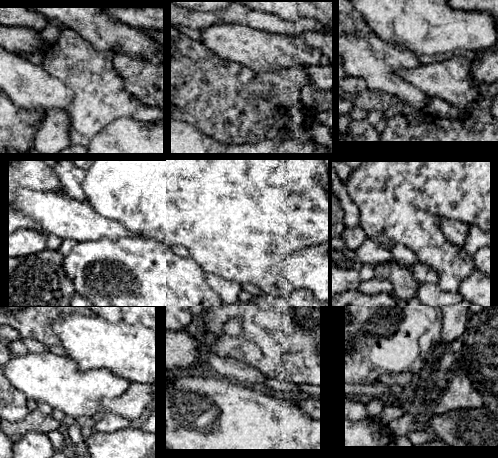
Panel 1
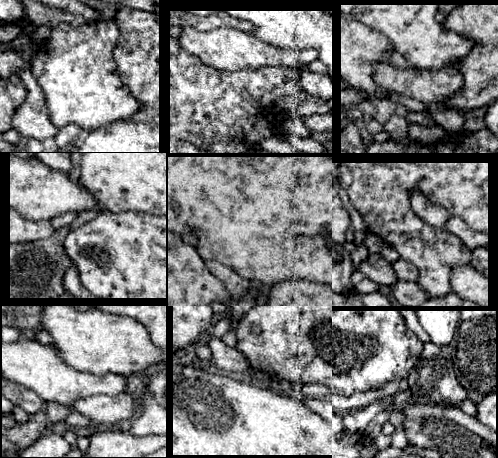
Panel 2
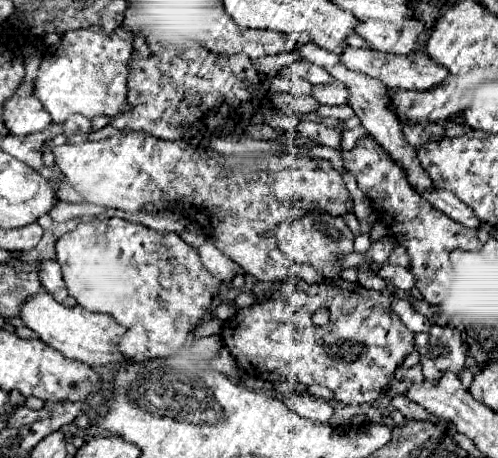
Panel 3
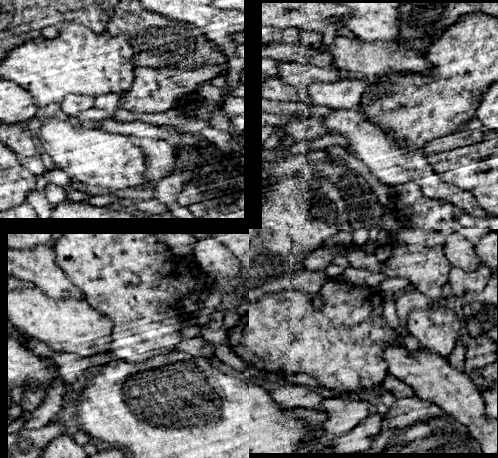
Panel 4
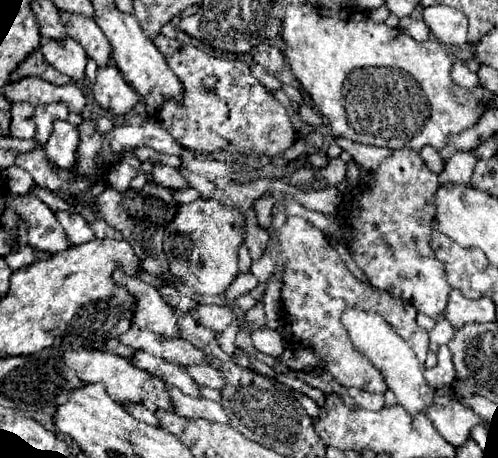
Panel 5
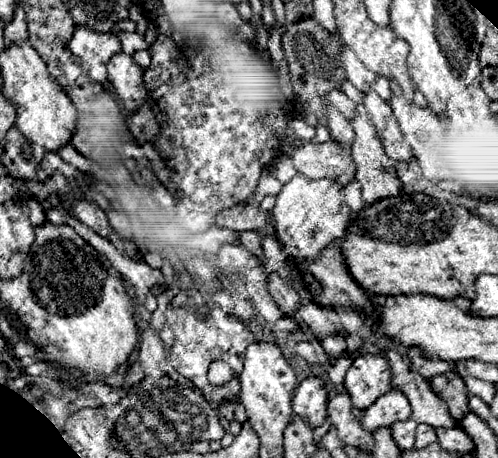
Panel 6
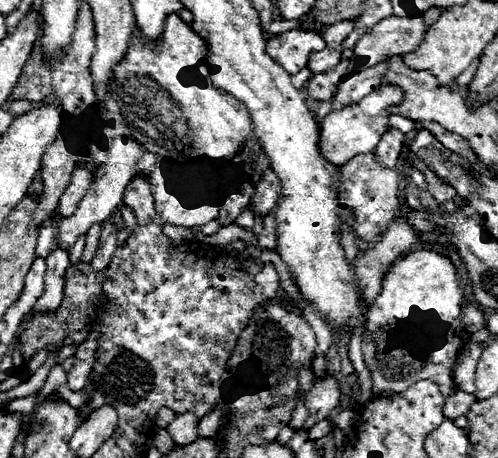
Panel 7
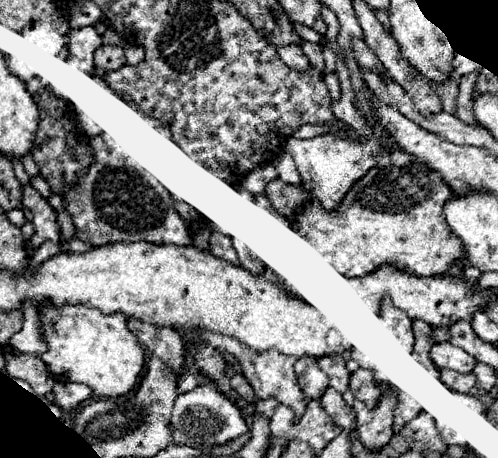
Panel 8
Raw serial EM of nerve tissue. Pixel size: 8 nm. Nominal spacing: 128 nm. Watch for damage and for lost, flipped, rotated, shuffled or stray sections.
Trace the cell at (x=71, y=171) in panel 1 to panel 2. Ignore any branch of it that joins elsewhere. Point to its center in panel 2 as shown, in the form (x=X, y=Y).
(x=60, y=158)

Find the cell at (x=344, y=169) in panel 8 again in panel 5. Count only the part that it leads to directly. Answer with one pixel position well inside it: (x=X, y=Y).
(x=201, y=243)

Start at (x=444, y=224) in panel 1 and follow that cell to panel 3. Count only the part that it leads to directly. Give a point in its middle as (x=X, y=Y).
(x=369, y=99)

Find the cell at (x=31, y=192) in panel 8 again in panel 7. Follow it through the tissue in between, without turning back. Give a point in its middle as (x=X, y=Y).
(x=321, y=399)

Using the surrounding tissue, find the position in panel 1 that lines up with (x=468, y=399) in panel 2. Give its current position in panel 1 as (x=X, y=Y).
(x=482, y=381)

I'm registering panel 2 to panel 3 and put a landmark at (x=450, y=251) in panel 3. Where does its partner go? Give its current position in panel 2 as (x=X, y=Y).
(x=440, y=261)

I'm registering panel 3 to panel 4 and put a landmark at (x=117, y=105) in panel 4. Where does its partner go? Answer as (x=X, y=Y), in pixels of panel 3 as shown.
(x=122, y=117)

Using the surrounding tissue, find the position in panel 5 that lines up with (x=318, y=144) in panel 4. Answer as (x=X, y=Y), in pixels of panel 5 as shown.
(x=169, y=294)

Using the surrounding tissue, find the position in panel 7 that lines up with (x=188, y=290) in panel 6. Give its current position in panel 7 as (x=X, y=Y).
(x=334, y=242)

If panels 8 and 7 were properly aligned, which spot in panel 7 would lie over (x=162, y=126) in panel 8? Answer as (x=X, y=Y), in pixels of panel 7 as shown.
(x=216, y=357)

